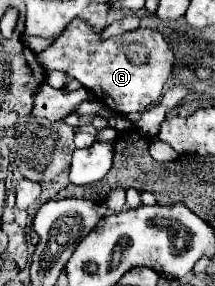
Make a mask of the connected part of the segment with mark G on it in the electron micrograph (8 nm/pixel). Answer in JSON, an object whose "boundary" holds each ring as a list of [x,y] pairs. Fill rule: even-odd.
{"boundary":[[[79,18],[65,28],[53,46],[37,54],[37,58],[47,72],[63,70],[69,78],[75,78],[89,88],[99,102],[123,116],[145,112],[149,104],[157,102],[175,66],[171,46],[163,40],[161,32],[153,28],[139,28],[117,38],[101,40],[101,34]]]}

